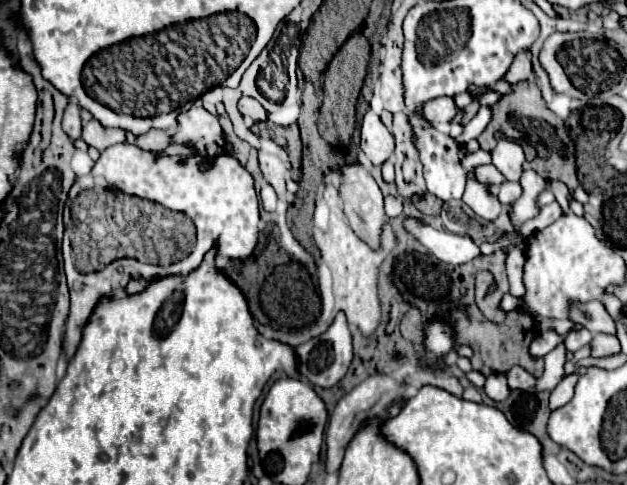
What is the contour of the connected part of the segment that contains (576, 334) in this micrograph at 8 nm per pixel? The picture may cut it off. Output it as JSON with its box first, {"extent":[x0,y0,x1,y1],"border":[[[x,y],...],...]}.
{"extent":[565,329,593,353],"border":[[[587,329],[569,331],[569,335],[567,335],[567,339],[565,339],[565,347],[567,347],[567,351],[575,353],[577,349],[581,349],[581,347],[589,345],[589,343],[591,343],[591,339],[593,339],[593,335],[591,335]]]}

